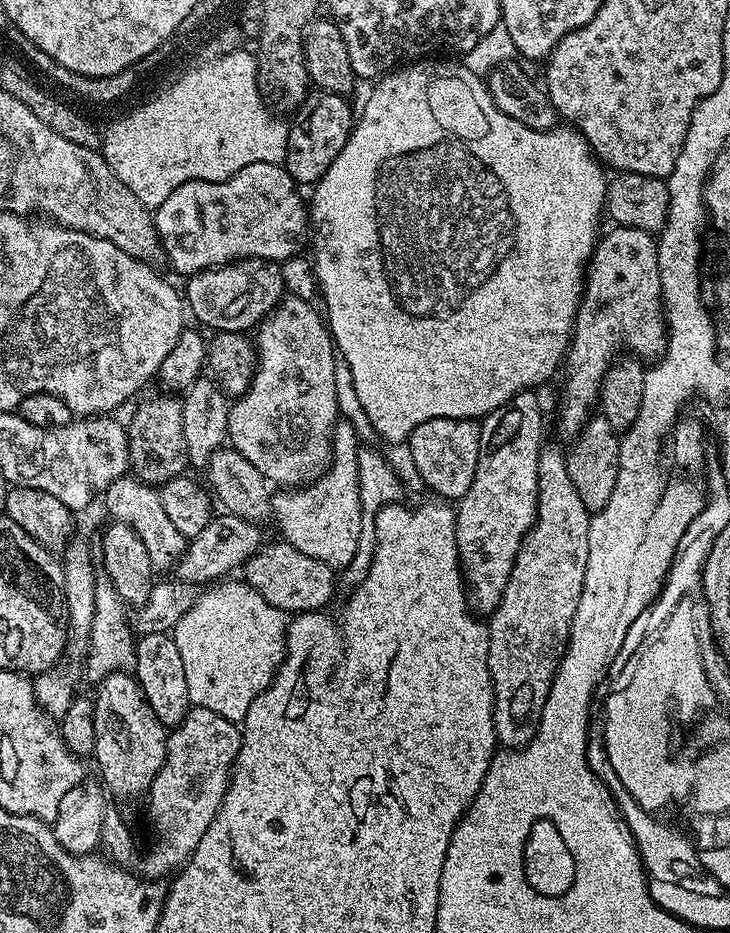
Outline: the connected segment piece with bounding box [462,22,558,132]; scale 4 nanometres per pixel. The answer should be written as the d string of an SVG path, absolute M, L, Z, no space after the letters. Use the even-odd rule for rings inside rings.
M501 22L494 26L494 30L490 30L490 34L486 34L486 38L482 38L482 42L478 42L478 46L474 46L474 50L463 53L462 63L475 76L486 77L488 93L491 94L498 110L508 113L515 120L520 120L526 126L539 132L546 132L550 128L557 127L556 107L550 102L547 91L537 81L536 85L518 65L504 64L511 56L515 57L516 55L514 38L510 38L510 30L506 30L506 26ZM499 64L504 65L501 68L496 68ZM487 72L492 73L487 76Z

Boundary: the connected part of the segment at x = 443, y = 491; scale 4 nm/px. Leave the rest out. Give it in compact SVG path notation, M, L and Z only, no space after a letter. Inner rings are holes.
M430 418L430 422L422 422L422 426L412 431L406 447L429 493L437 492L440 495L437 497L445 501L458 502L470 490L480 457L480 426L475 419Z

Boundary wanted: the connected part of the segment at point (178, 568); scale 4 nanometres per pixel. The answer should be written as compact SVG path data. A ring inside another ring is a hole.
M231 514L217 515L202 530L202 534L191 537L188 549L175 566L174 576L177 581L197 586L206 586L211 582L220 582L235 570L243 569L244 564L262 547L260 532L251 520L243 520ZM228 572L228 573L227 573ZM212 580L212 581L210 581Z

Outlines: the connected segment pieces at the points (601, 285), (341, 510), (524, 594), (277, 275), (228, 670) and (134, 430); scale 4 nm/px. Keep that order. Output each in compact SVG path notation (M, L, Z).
M610 228L609 232L607 229L601 235L592 252L584 281L584 297L580 300L580 309L576 311L576 326L566 353L567 367L572 369L568 372L564 397L560 400L560 432L567 438L579 436L584 424L593 415L604 375L621 353L652 362L663 356L668 345L657 237L646 230Z
M342 420L332 436L332 461L329 470L309 486L282 490L272 497L273 519L277 520L281 539L304 554L318 558L333 570L352 564L361 540L361 490L358 486L357 454L360 441L351 423Z
M545 446L540 449L538 458L538 502L536 503L536 521L532 523L532 528L526 534L522 546L518 552L518 558L514 564L514 570L506 584L506 590L502 596L502 602L496 607L496 611L491 613L487 621L488 637L490 638L490 654L488 655L488 665L492 675L492 689L494 690L494 730L496 739L505 749L515 750L523 748L529 744L536 734L536 727L540 724L540 715L546 706L546 700L551 692L552 680L556 676L557 663L568 642L568 630L572 627L572 619L578 610L578 598L582 598L582 582L586 582L586 556L590 554L590 522L592 516L586 510L586 505L582 503L582 497L578 494L574 482L570 482L568 473L568 457L565 449L551 448Z
M250 257L217 268L208 268L189 275L186 282L188 285L182 288L182 296L191 319L193 316L197 325L205 324L200 326L212 328L216 332L247 333L255 329L286 295L280 264L262 257Z
M236 578L225 579L223 582L201 591L196 600L196 616L200 616L200 624L196 624L196 628L200 628L200 672L204 672L204 668L208 668L208 704L212 704L212 710L216 708L214 714L220 714L220 708L228 708L228 700L250 700L254 702L254 698L258 698L256 688L266 690L270 686L273 676L276 675L277 668L284 660L284 653L286 651L284 638L288 630L289 613L282 611L280 608L270 606L270 602L266 602L266 598L262 598L262 594L255 592L243 579L232 579Z
M175 395L148 396L132 412L132 421L127 421L128 449L130 450L130 472L143 484L159 486L170 482L170 478L185 475L189 467L186 454L186 434L182 430L182 403Z

